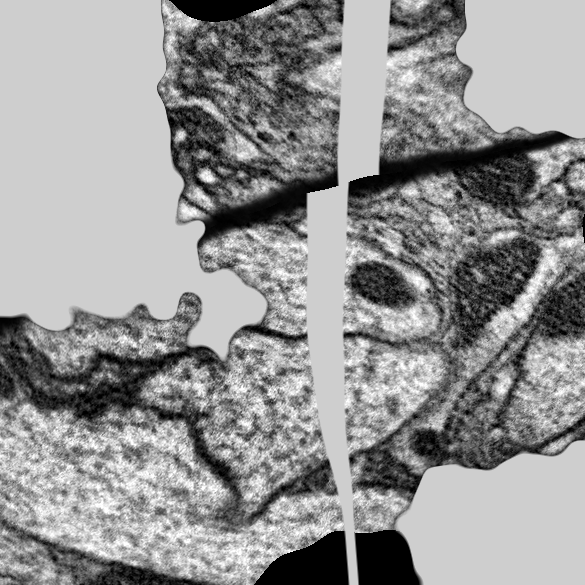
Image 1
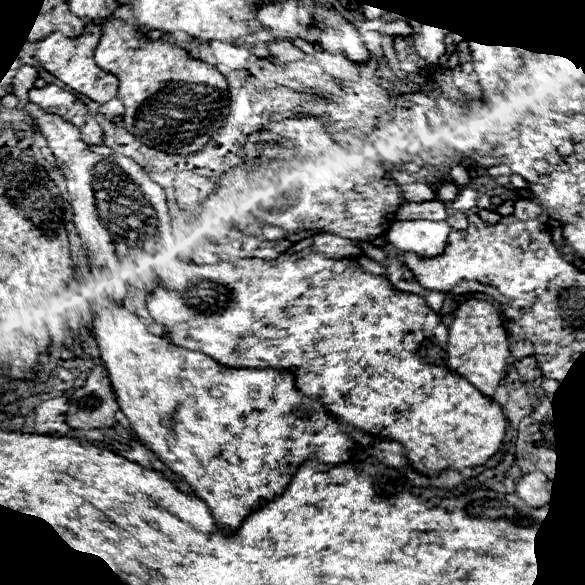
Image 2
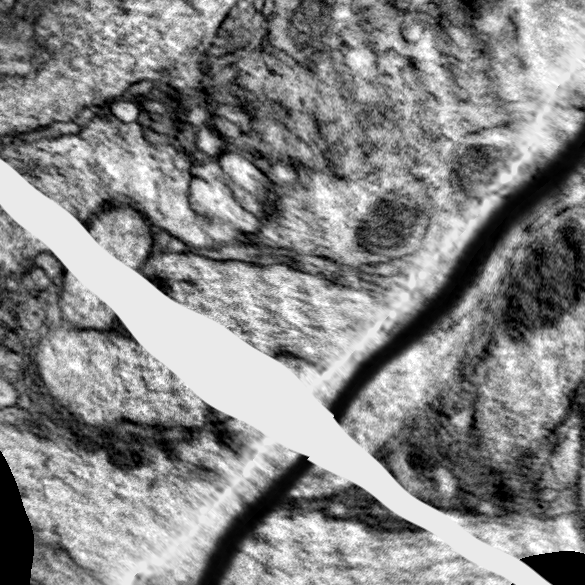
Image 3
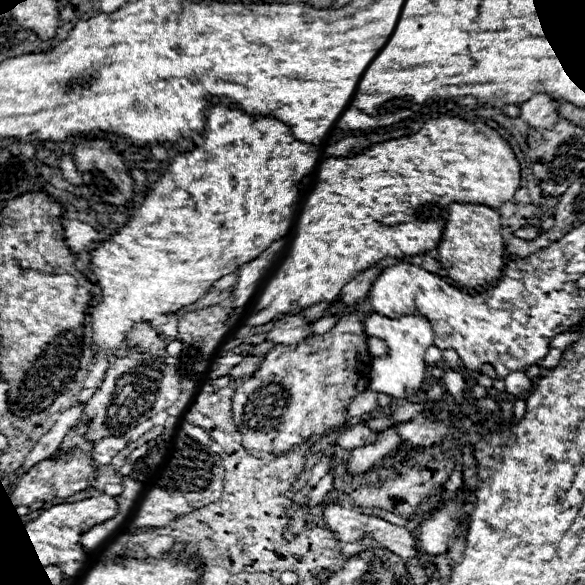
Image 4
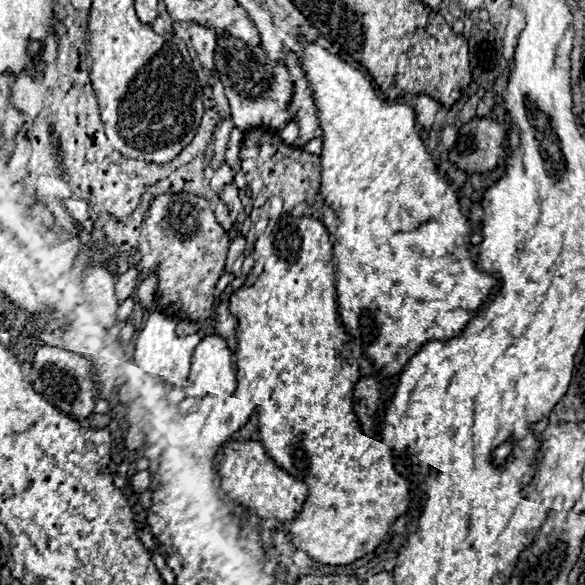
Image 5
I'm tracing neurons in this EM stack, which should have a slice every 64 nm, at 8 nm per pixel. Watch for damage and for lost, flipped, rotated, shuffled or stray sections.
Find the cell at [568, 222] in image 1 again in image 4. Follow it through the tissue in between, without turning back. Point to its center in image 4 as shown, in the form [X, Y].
[103, 449]

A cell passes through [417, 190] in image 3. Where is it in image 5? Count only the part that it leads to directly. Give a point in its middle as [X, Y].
[182, 231]

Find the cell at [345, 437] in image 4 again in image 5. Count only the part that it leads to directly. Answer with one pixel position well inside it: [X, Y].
[126, 284]

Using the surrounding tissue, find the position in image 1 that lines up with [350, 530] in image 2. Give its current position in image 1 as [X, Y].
[102, 464]

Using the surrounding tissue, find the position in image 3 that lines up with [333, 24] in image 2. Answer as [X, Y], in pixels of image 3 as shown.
[384, 22]

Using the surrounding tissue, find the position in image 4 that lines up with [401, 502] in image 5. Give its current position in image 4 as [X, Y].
[445, 121]

